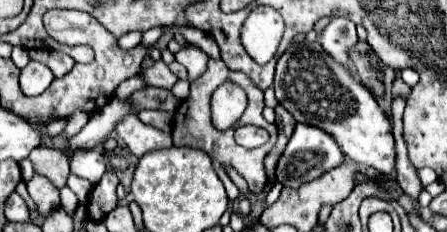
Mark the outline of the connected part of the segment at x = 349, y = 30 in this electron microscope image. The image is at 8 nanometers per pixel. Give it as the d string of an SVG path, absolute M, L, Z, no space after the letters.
M335 16L327 24L327 28L321 32L321 46L325 52L329 52L335 62L343 64L355 78L359 78L353 60L349 58L349 50L355 48L359 42L357 32L355 32L355 22L347 20L345 16Z

